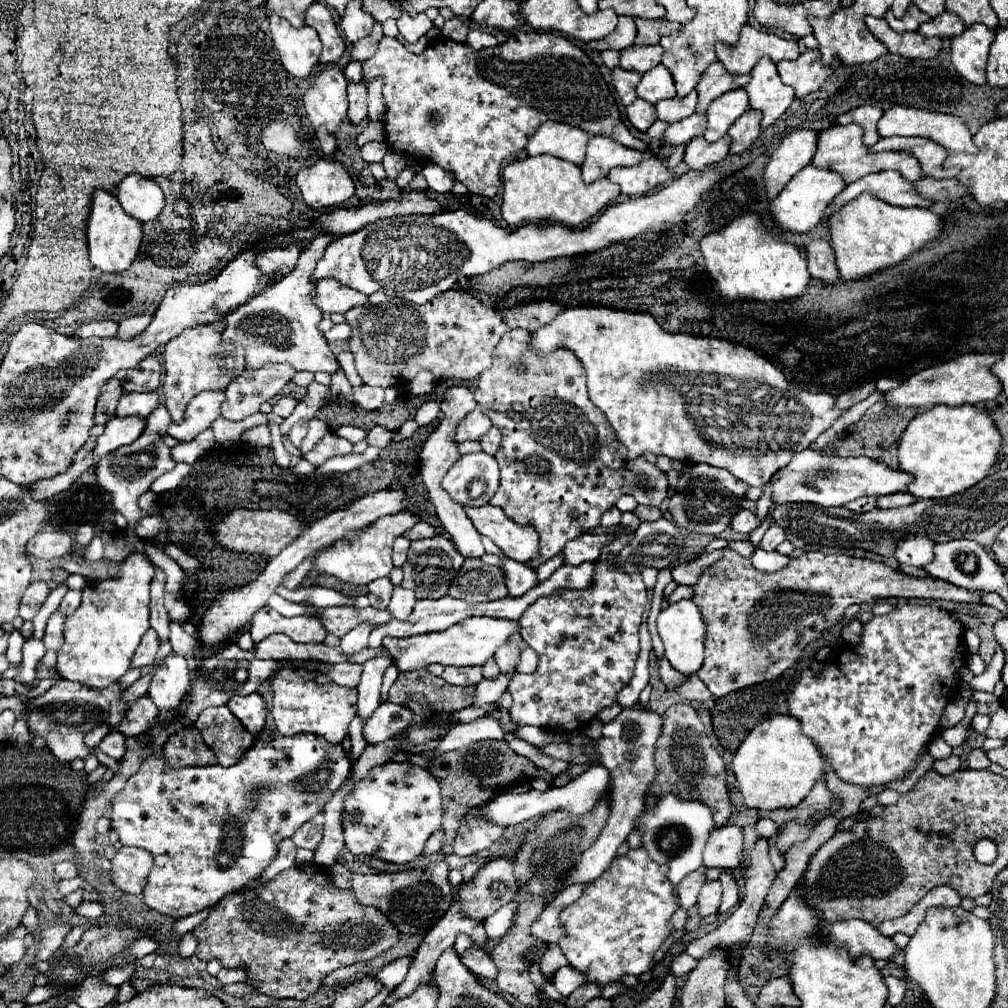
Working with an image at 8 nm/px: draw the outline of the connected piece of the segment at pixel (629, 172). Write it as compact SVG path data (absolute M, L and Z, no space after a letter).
M645 157L633 167L615 167L607 175L609 181L621 187L623 195L641 197L655 191L659 185L665 185L673 179L673 173L663 165L659 157Z

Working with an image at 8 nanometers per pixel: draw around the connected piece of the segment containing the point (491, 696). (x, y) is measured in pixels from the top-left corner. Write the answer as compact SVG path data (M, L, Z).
M499 675L497 679L483 679L477 687L475 687L475 701L473 707L483 707L483 705L493 705L499 701L499 697L503 695L503 691L507 689L509 683L509 675Z

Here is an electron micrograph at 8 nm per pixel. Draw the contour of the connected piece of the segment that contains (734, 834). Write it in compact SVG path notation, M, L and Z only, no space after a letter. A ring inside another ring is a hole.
M725 825L713 831L709 843L705 845L703 865L719 867L719 869L735 869L739 867L739 855L743 851L743 835L741 827Z

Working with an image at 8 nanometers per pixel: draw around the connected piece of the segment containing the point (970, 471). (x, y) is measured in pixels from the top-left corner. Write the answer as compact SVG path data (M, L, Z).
M941 405L931 407L929 411L917 413L899 439L899 469L915 475L915 481L907 487L907 491L919 499L937 499L951 497L955 493L963 493L969 487L977 485L991 473L991 467L997 463L999 451L1003 445L1003 437L997 429L997 423L987 409L979 409L975 405L961 405L957 409L941 409Z

